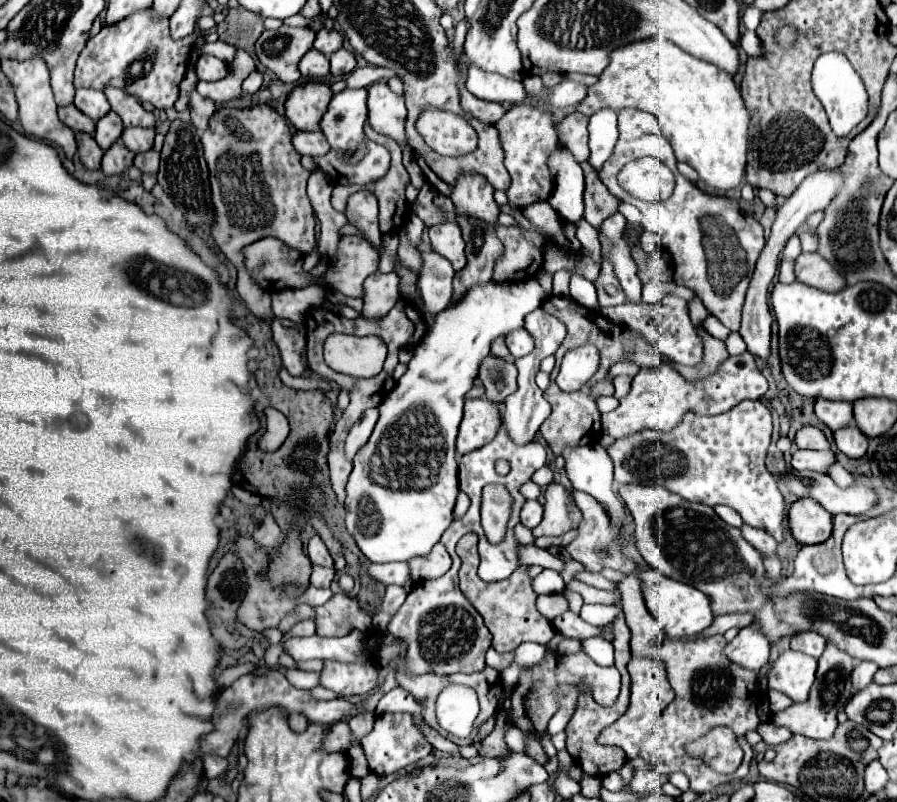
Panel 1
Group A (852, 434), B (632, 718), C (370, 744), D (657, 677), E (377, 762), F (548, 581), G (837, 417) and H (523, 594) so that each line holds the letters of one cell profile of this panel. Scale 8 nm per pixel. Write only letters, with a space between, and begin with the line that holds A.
A
B D
C E
F
G
H

